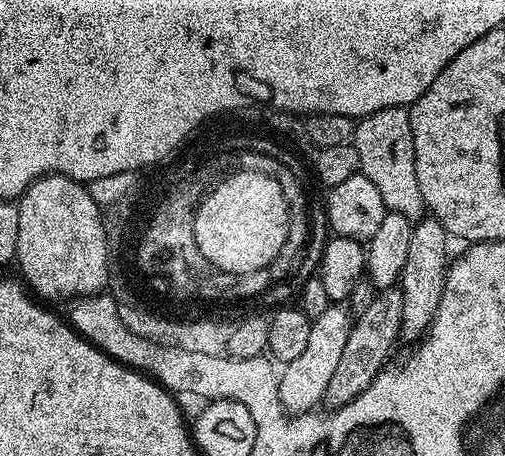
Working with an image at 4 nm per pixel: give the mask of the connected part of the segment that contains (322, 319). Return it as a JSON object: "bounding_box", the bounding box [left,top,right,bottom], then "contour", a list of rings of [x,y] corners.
{"bounding_box":[278,302,352,414],"contour":[[[331,302],[320,317],[312,319],[309,343],[305,346],[305,351],[298,358],[293,358],[293,362],[286,364],[279,376],[278,403],[284,413],[302,414],[312,411],[316,407],[315,403],[318,400],[320,403],[326,397],[329,382],[337,371],[337,361],[345,350],[345,342],[349,342],[352,325],[351,313],[339,302]]]}

